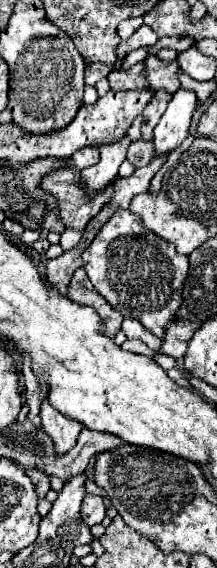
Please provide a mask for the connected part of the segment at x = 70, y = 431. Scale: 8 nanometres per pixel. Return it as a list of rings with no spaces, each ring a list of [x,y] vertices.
[[[44,399],[44,403],[42,403],[40,417],[42,417],[44,431],[52,437],[58,453],[64,453],[64,451],[68,451],[70,447],[76,445],[76,439],[78,439],[80,431],[84,429],[82,423],[76,423],[76,421],[68,419],[66,415],[62,415],[60,411],[56,411],[48,403],[48,399]]]

